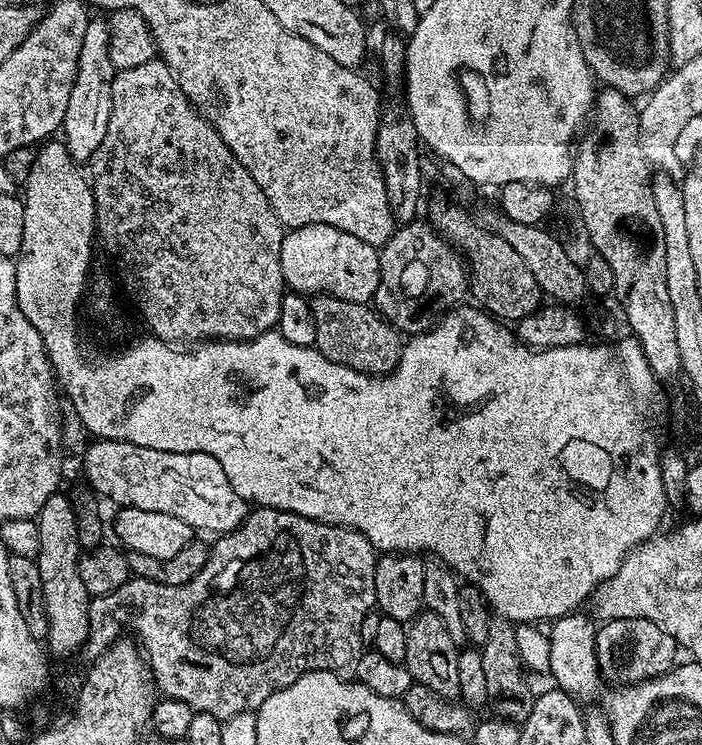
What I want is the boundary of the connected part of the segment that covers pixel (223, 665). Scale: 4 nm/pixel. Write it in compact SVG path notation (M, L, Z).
M256 506L232 532L217 535L215 540L216 545L214 543L211 545L206 566L202 566L202 570L194 578L190 578L190 582L182 586L162 586L158 582L129 578L119 588L104 596L104 608L96 608L96 612L100 612L100 620L111 620L117 614L125 621L132 620L137 634L140 635L138 644L146 657L147 667L152 676L156 675L155 687L157 689L160 687L164 696L172 696L176 700L186 702L197 712L205 712L217 718L227 718L239 712L255 712L272 692L290 686L308 672L344 674L347 673L347 668L349 671L355 665L362 651L359 636L362 618L376 608L374 570L378 553L362 533L353 528L344 528L341 524L327 524L302 514Z

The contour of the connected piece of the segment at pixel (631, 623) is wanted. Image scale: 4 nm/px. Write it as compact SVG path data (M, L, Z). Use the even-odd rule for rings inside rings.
M650 619L605 621L596 631L596 660L603 677L615 683L636 683L666 673L675 667L678 645L674 637Z

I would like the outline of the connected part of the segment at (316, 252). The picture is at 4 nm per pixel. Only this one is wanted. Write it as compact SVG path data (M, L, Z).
M329 224L291 229L282 242L282 274L293 292L323 294L346 302L368 304L380 291L380 253L377 248Z

